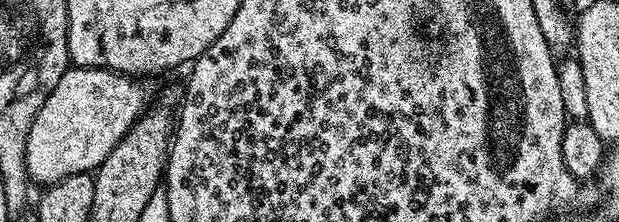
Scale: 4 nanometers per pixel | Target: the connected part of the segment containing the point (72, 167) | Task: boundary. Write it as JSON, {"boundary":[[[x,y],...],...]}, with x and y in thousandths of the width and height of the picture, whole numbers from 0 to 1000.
{"boundary":[[[115,297],[97,347],[90,401],[78,419],[71,473],[65,473],[65,509],[52,545],[52,581],[45,581],[42,640],[42,770],[57,829],[79,833],[95,824],[111,788],[137,788],[157,770],[158,748],[187,671],[187,653],[216,577],[216,550],[239,477],[236,410],[221,351],[197,338],[192,320],[173,320],[170,302]]]}

